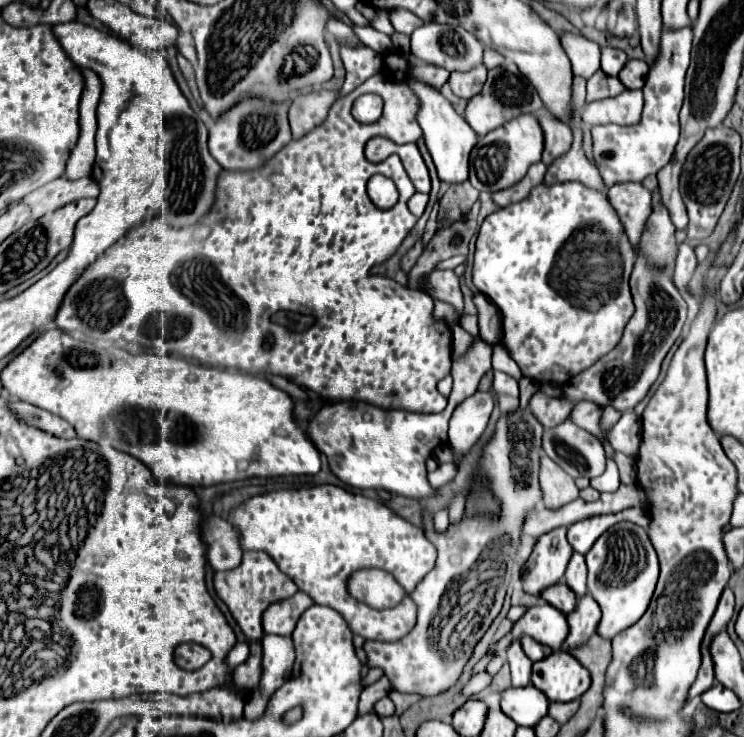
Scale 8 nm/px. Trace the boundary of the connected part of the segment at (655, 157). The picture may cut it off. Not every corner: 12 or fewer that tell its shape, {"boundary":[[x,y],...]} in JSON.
{"boundary":[[691,28],[663,30],[635,126],[593,126],[605,186],[657,174],[679,140]]}

